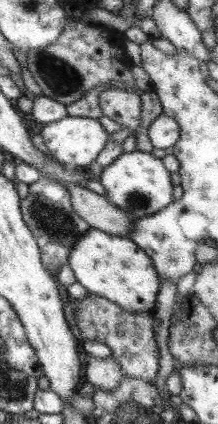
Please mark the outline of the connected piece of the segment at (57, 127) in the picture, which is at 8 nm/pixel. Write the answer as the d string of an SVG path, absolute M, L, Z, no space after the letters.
M70 115L44 124L41 137L61 163L73 163L86 170L110 141L108 132L97 118Z

